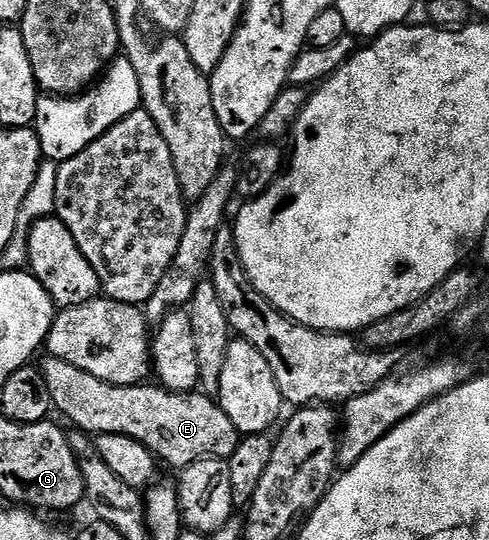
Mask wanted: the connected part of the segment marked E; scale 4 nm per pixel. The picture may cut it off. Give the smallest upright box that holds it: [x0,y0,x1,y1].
[38,355,241,469]

